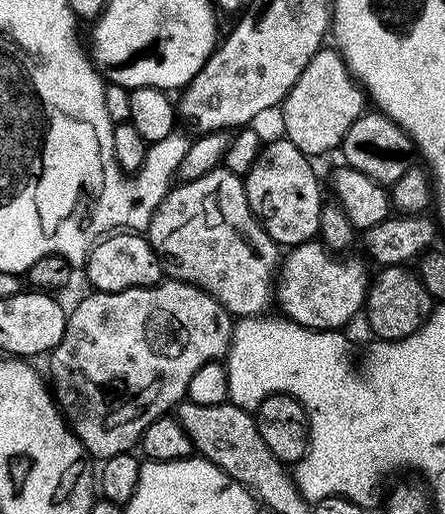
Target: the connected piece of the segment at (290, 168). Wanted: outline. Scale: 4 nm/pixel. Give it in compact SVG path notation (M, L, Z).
M279 137L273 143L265 142L260 149L260 156L254 161L254 165L243 176L246 197L250 201L250 209L255 213L260 224L270 233L270 237L276 243L291 249L299 243L307 243L318 236L318 213L322 206L320 199L320 179L312 168L313 160L302 154L296 146L286 137Z

